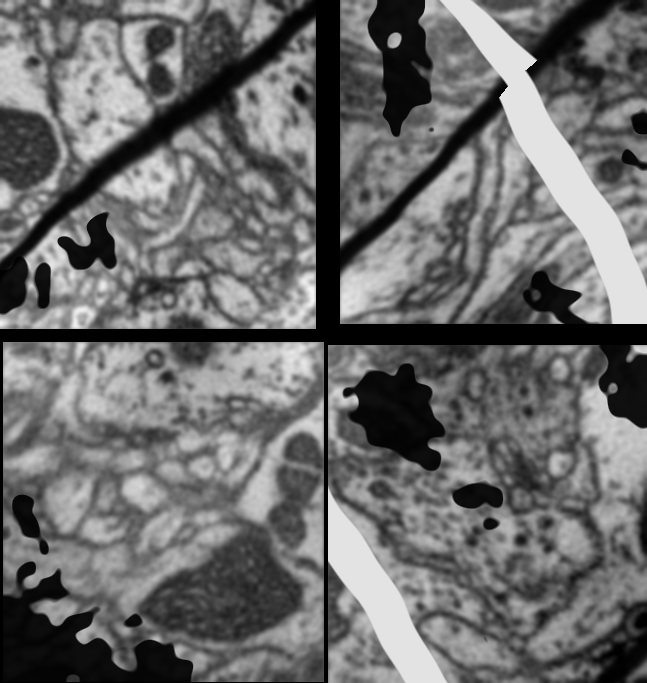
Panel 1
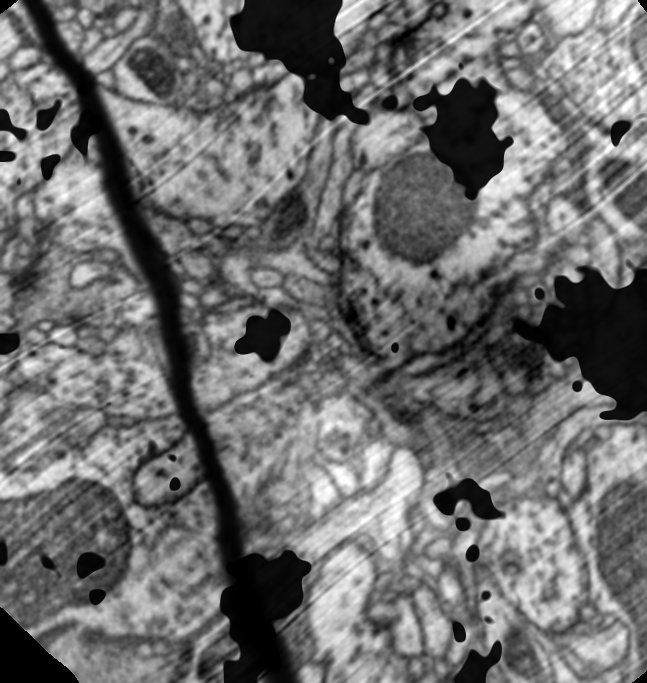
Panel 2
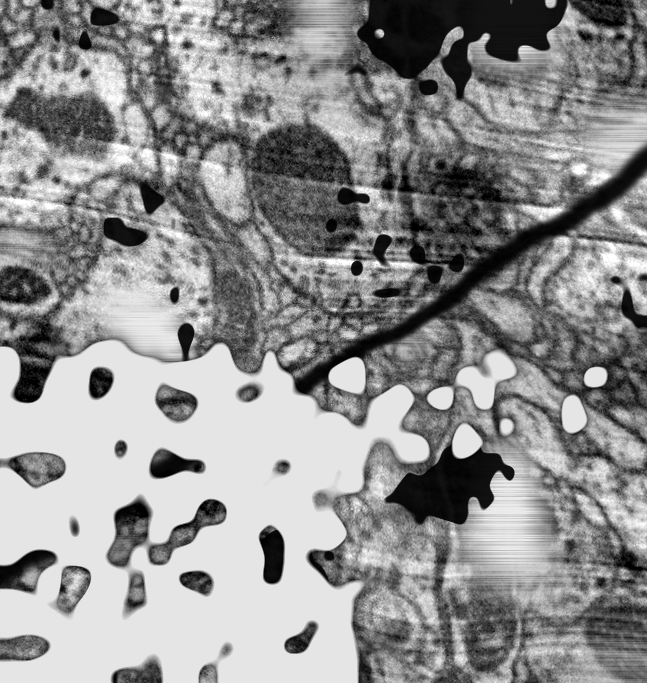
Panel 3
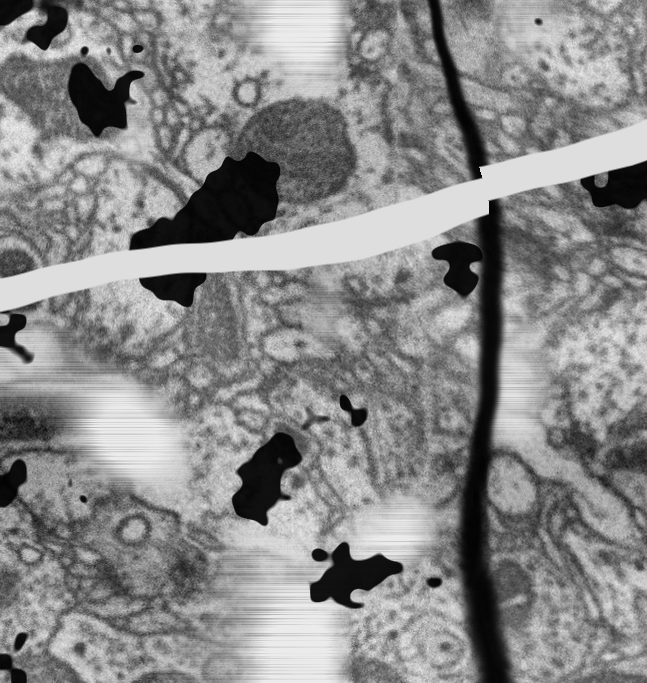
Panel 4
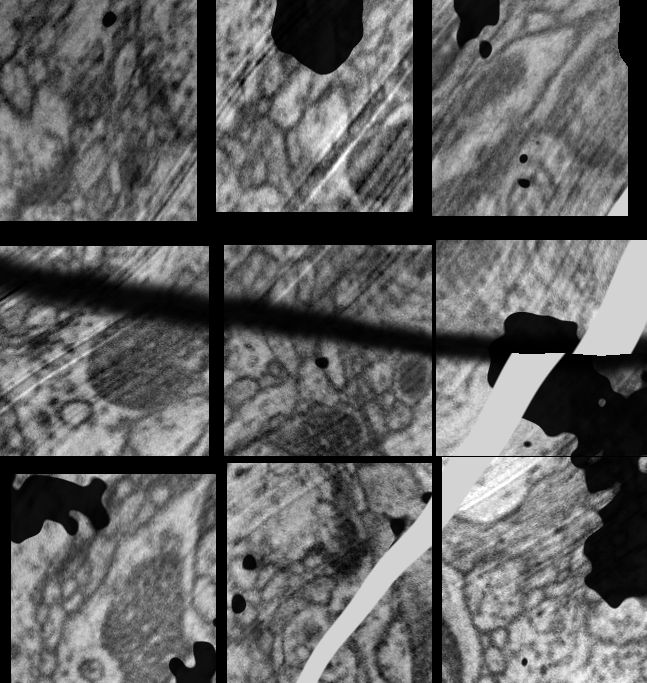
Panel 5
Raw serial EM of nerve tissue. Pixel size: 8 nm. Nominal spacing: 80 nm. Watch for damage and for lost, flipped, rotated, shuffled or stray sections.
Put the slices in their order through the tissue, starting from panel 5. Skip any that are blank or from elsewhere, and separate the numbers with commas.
5, 4, 3, 2, 1

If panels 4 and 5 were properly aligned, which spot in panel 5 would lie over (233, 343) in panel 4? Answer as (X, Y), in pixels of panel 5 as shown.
(337, 420)

